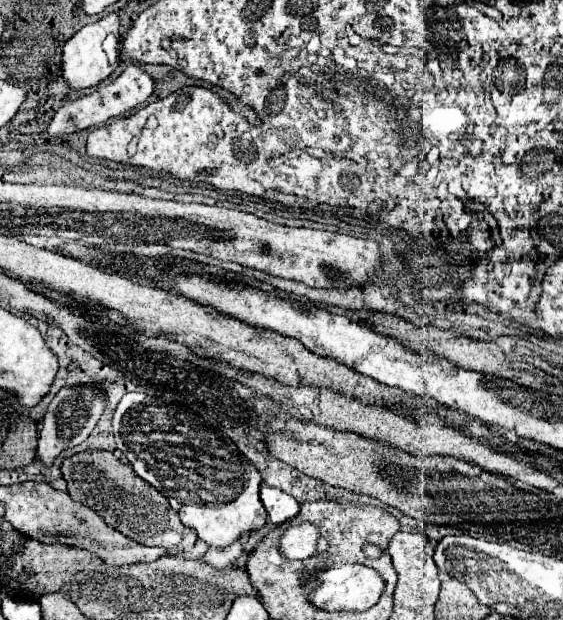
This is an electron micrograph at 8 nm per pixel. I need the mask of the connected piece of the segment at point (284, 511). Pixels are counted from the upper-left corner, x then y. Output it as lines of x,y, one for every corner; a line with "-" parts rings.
262,483
260,497
268,511
268,519
272,525
280,525
280,523
296,517
296,513
298,513
298,501
278,487
270,487
270,485

